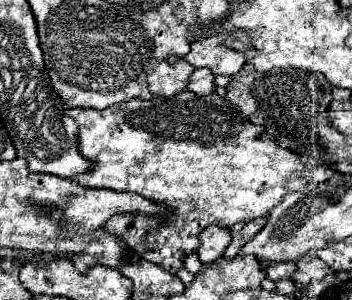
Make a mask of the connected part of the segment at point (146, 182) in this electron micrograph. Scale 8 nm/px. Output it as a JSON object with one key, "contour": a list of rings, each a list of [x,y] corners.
{"contour":[[[181,91],[171,99],[159,97],[151,101],[131,99],[127,103],[117,103],[103,111],[97,109],[69,109],[69,117],[77,119],[79,131],[79,153],[91,161],[89,171],[79,173],[73,181],[85,185],[87,189],[111,189],[111,191],[129,191],[137,193],[149,201],[159,205],[169,205],[169,209],[177,209],[177,221],[169,221],[169,225],[157,225],[151,217],[143,213],[125,213],[113,215],[105,223],[105,231],[121,235],[127,245],[143,259],[163,267],[165,271],[177,273],[183,267],[183,259],[189,253],[195,253],[199,247],[199,233],[209,225],[233,227],[239,219],[257,219],[269,217],[269,211],[281,203],[283,195],[289,191],[299,191],[307,181],[327,181],[335,177],[327,163],[307,173],[307,177],[295,177],[295,171],[307,167],[307,157],[297,155],[289,149],[281,149],[263,127],[251,125],[227,99],[217,93],[197,97],[191,91]]]}

